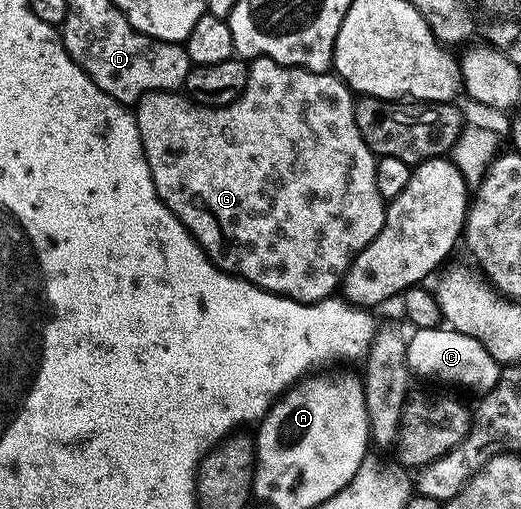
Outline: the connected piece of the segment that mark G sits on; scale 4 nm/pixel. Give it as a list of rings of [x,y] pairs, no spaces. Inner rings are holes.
[[[260,57],[250,60],[245,89],[229,105],[203,107],[183,93],[151,91],[134,104],[133,110],[145,157],[149,161],[149,173],[163,204],[185,224],[188,233],[203,246],[205,254],[221,270],[232,272],[255,287],[283,295],[286,299],[295,299],[298,303],[319,303],[322,299],[332,298],[357,253],[361,253],[361,249],[365,249],[365,245],[369,245],[369,241],[381,233],[385,200],[381,193],[377,193],[377,157],[369,145],[365,145],[361,129],[357,129],[355,99],[351,88],[334,73],[306,71],[304,67],[282,67],[277,61]]]

